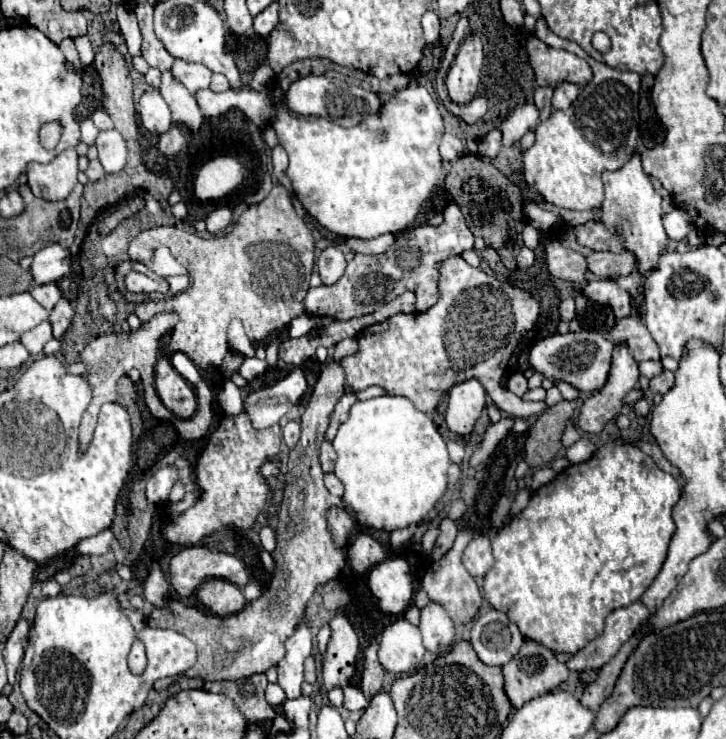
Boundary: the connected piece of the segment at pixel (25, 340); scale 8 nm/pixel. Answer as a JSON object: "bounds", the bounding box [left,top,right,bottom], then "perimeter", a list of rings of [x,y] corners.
{"bounds":[20,321,52,355],"perimeter":[[[48,321],[40,323],[38,327],[26,331],[26,333],[20,337],[22,345],[28,349],[30,355],[38,355],[38,353],[42,353],[44,345],[46,345],[50,339],[52,339],[52,325],[50,325]]]}

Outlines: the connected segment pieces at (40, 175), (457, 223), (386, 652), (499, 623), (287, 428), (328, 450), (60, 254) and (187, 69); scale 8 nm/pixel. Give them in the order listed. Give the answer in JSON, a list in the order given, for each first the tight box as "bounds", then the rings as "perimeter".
[{"bounds":[28,149,78,201],"perimeter":[[[66,149],[62,151],[54,161],[42,165],[42,163],[30,163],[28,165],[28,185],[36,197],[44,197],[48,201],[60,201],[66,199],[76,185],[76,175],[78,175],[78,153],[76,149]]]},{"bounds":[304,203,474,319],"perimeter":[[[450,203],[446,209],[444,209],[444,221],[438,225],[438,227],[430,227],[430,225],[422,225],[422,227],[414,227],[410,229],[404,239],[398,239],[396,245],[392,245],[386,253],[382,255],[356,255],[348,267],[346,267],[346,273],[344,277],[326,287],[318,287],[318,289],[310,289],[308,295],[304,297],[304,307],[306,307],[306,313],[308,315],[314,315],[314,317],[334,317],[334,319],[352,319],[352,317],[360,317],[360,315],[366,315],[366,313],[372,313],[376,311],[376,307],[384,305],[384,303],[390,303],[394,297],[398,297],[400,293],[404,291],[412,291],[416,293],[418,297],[418,311],[426,311],[430,309],[436,301],[438,301],[438,263],[446,257],[452,257],[452,255],[460,255],[462,251],[466,249],[472,249],[474,247],[474,235],[472,231],[466,227],[466,219],[458,207],[458,203]]]},{"bounds":[378,619,424,673],"perimeter":[[[398,619],[382,631],[378,659],[386,671],[410,673],[420,665],[424,653],[420,629],[406,619]]]},{"bounds":[472,611,524,665],"perimeter":[[[500,611],[480,615],[472,625],[472,647],[486,665],[506,665],[524,643],[518,627]]]},{"bounds":[282,421,300,449],"perimeter":[[[288,421],[288,423],[282,427],[282,431],[284,431],[284,441],[286,441],[288,449],[296,447],[296,443],[300,441],[300,423],[298,423],[298,421]]]},{"bounds":[320,441,336,473],"perimeter":[[[324,441],[320,447],[320,463],[322,463],[322,471],[324,473],[332,473],[334,471],[334,463],[336,463],[336,451],[332,449],[332,443]]]},{"bounds":[30,243,70,285],"perimeter":[[[60,243],[46,245],[34,255],[30,271],[34,277],[34,285],[60,281],[64,275],[70,273],[70,255]]]},{"bounds":[172,59,212,93],"perimeter":[[[176,59],[172,65],[172,73],[178,81],[186,85],[190,93],[196,93],[198,89],[206,89],[210,85],[212,71],[204,67],[202,63],[188,63],[184,59]]]}]

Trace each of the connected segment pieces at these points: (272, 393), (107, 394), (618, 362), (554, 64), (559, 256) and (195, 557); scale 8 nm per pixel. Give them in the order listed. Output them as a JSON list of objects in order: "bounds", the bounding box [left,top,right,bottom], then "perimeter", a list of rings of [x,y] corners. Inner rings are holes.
[{"bounds":[244,369,306,429],"perimeter":[[[294,369],[282,381],[250,391],[244,399],[244,413],[248,413],[252,427],[264,429],[278,423],[306,391],[306,379],[300,369]]]},{"bounds":[80,313,180,437],"perimeter":[[[160,313],[160,315],[152,317],[148,323],[142,323],[138,331],[110,333],[110,335],[102,335],[102,337],[96,337],[94,341],[90,341],[90,345],[80,353],[80,361],[86,365],[84,379],[92,387],[92,403],[88,405],[88,409],[82,417],[80,437],[90,437],[92,431],[94,431],[94,425],[96,425],[98,409],[104,403],[116,401],[116,381],[122,375],[126,375],[132,367],[140,367],[142,377],[154,377],[154,363],[158,363],[160,355],[160,339],[166,331],[174,329],[178,321],[180,319],[178,319],[176,313]]]},{"bounds":[578,345,638,433],"perimeter":[[[616,345],[606,385],[588,397],[578,415],[578,427],[586,433],[600,433],[622,409],[622,397],[638,383],[638,363],[626,347]]]},{"bounds":[526,37,592,87],"perimeter":[[[528,37],[526,51],[540,87],[556,87],[556,83],[572,81],[576,85],[586,85],[592,79],[592,69],[580,57],[570,51],[554,49],[536,39]]]},{"bounds":[544,239,588,285],"perimeter":[[[544,239],[544,247],[546,247],[546,267],[552,277],[570,281],[574,285],[586,283],[588,263],[582,253],[566,249],[558,241],[548,241],[548,239]]]},{"bounds":[168,547,240,597],"perimeter":[[[186,547],[182,553],[178,553],[170,561],[168,577],[174,590],[181,597],[188,597],[194,595],[198,585],[202,585],[210,577],[222,577],[222,579],[226,579],[226,581],[230,581],[234,585],[240,585],[240,561],[234,559],[234,555],[214,553],[214,551],[206,549],[206,547]]]}]

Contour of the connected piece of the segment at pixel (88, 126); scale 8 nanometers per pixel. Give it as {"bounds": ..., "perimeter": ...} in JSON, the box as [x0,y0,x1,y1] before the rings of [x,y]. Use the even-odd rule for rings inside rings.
{"bounds":[80,119,98,145],"perimeter":[[[92,119],[80,121],[80,129],[82,129],[82,141],[84,141],[86,145],[92,145],[92,143],[96,141],[96,135],[98,135],[98,129],[94,127]]]}

